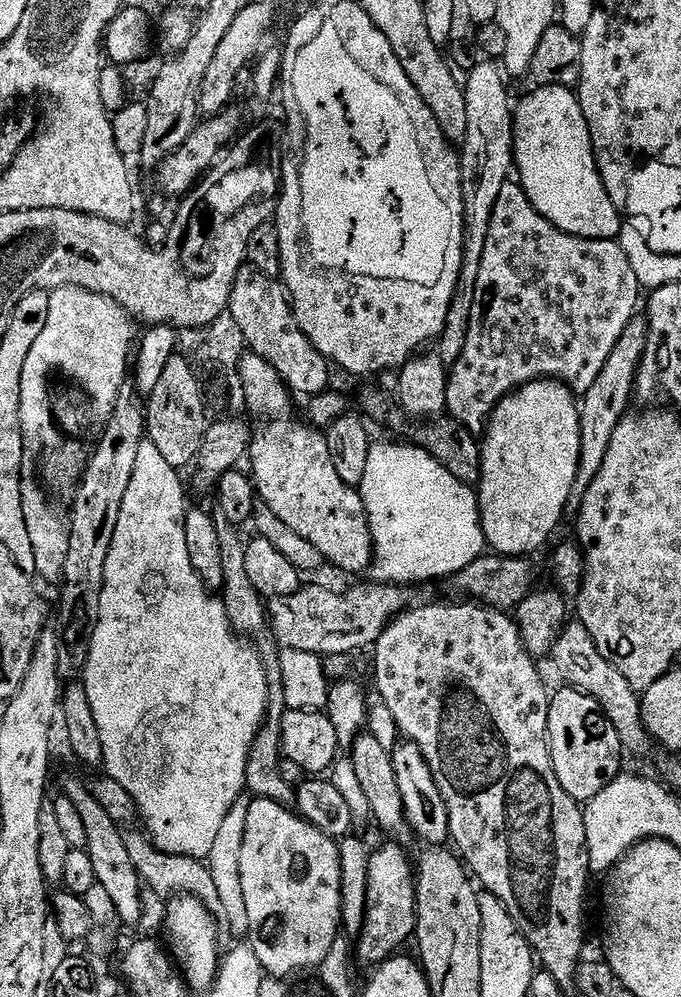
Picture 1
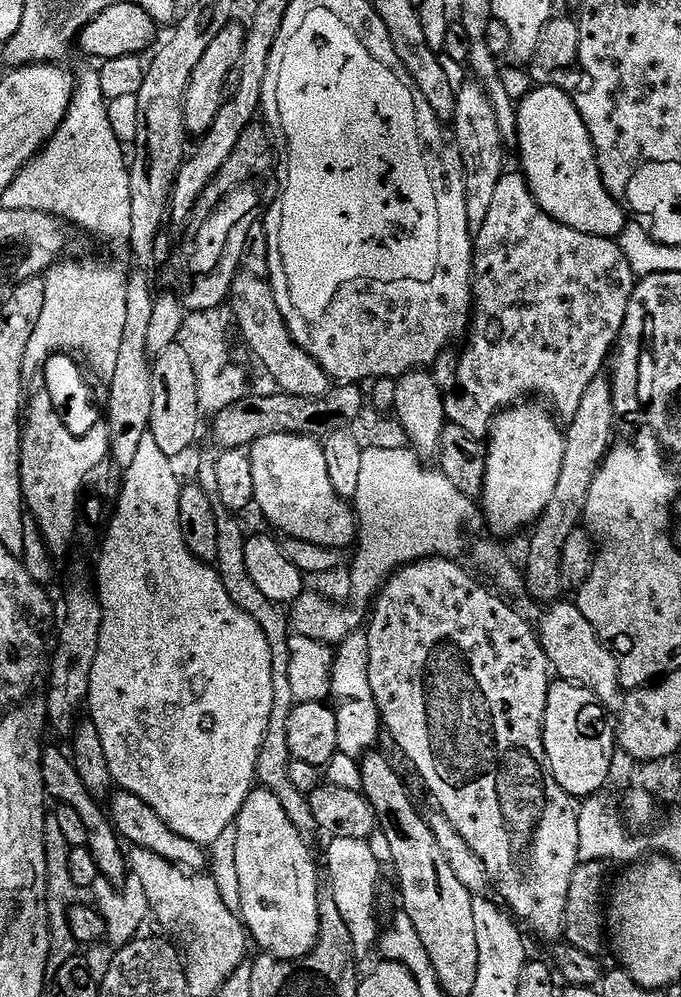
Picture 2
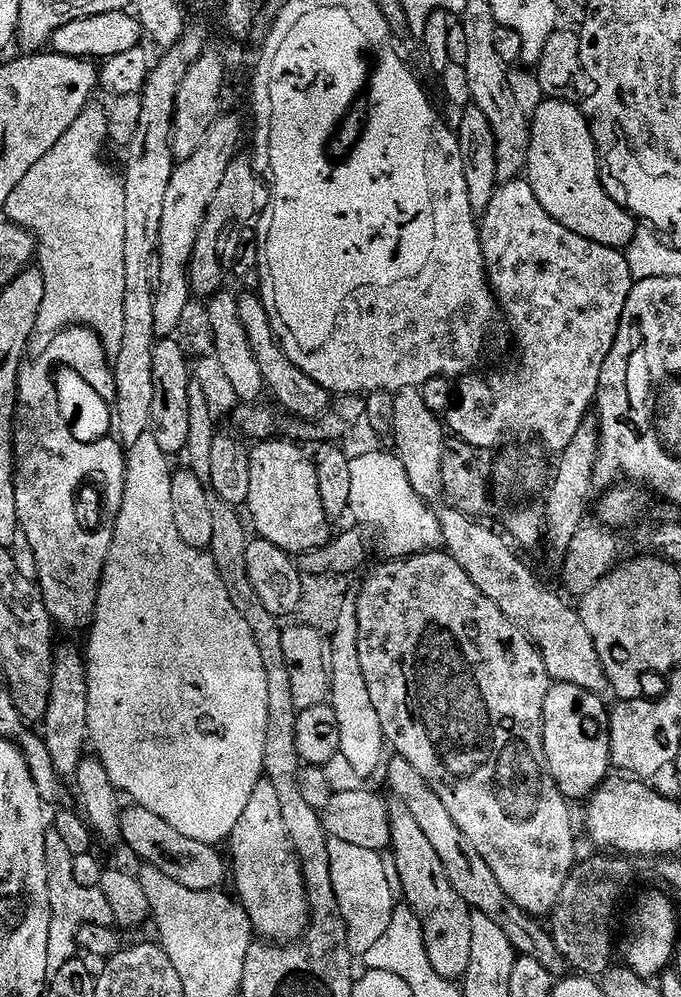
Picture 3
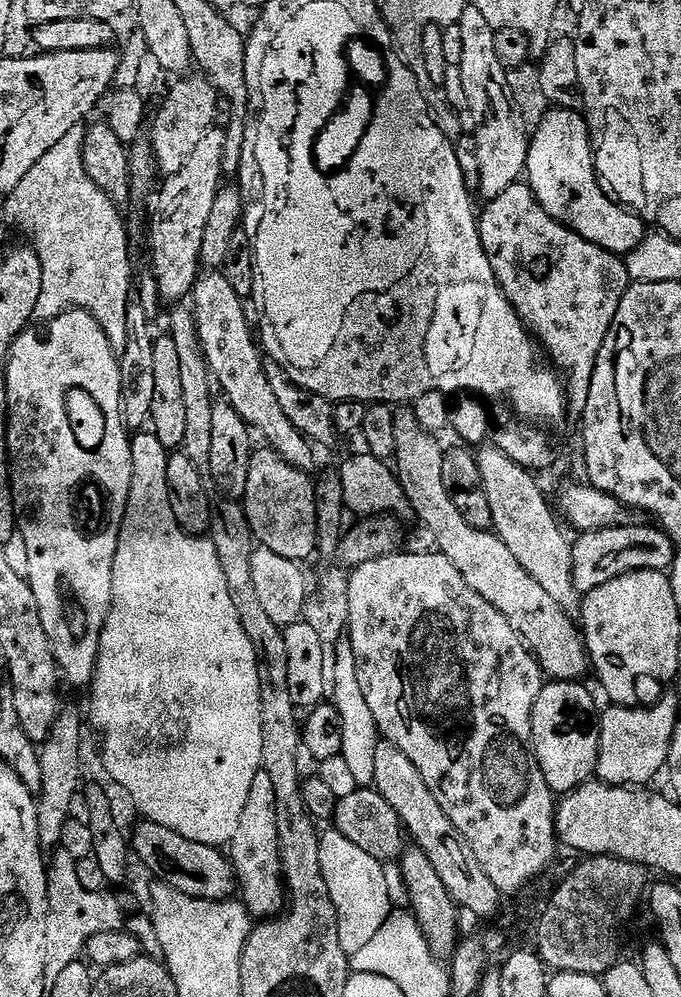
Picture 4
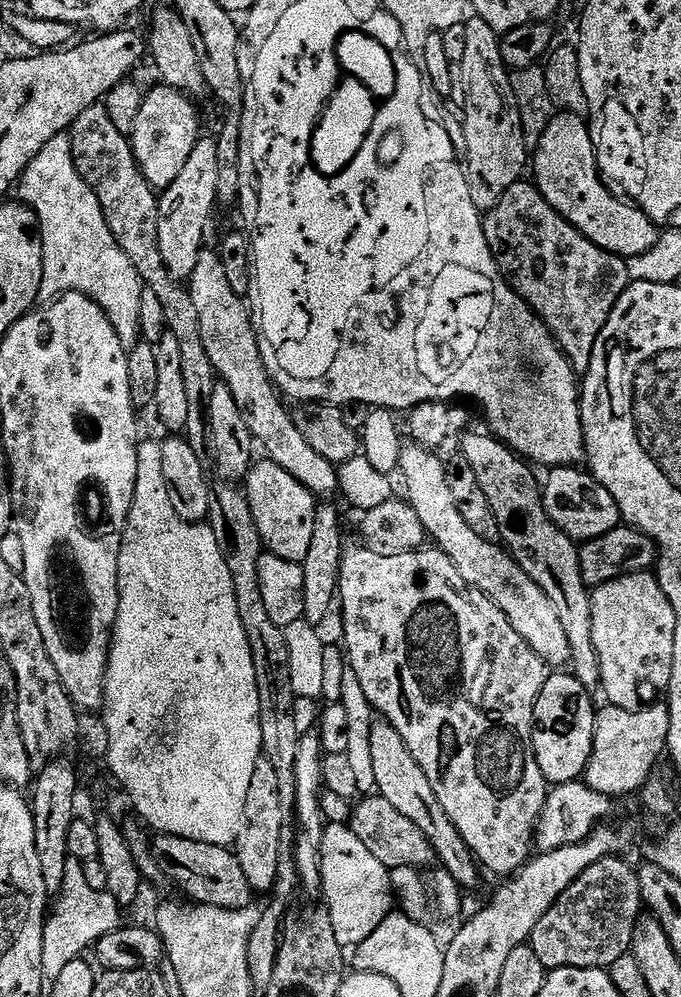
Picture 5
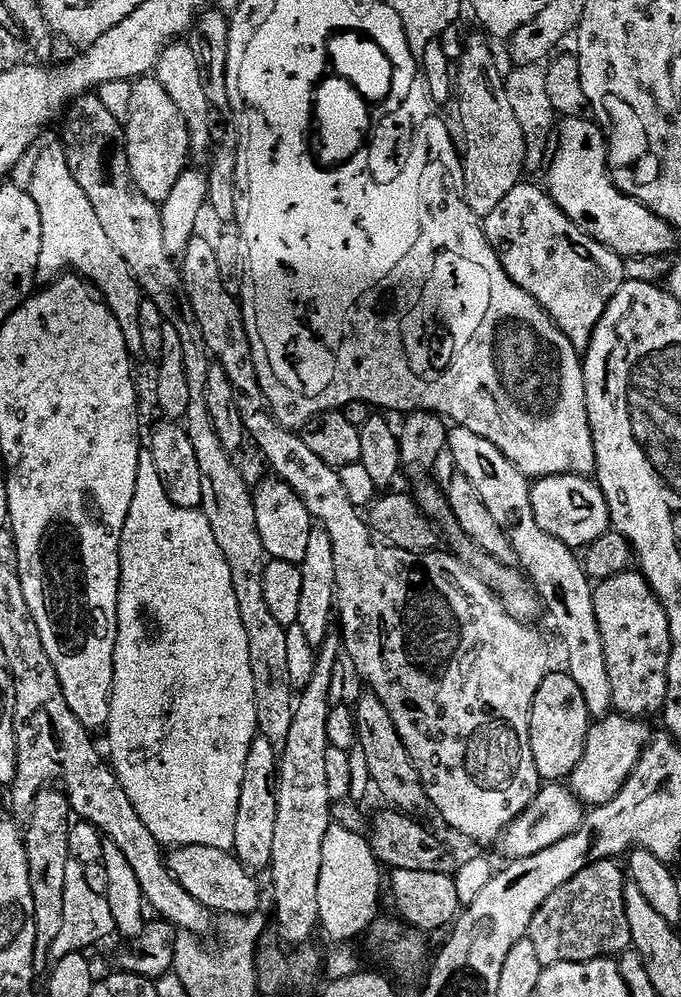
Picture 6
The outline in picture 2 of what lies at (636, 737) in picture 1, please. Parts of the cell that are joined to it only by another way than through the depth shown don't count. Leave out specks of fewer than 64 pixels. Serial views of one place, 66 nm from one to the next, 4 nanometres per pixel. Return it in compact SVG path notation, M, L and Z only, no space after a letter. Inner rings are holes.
M556 602L545 607L540 616L540 628L538 624L538 639L544 647L544 653L548 655L551 671L559 679L569 680L572 684L593 692L605 709L619 709L626 692L620 687L618 666L611 652L598 638L594 626L586 622L586 614L582 614L579 606L574 602L564 603Z

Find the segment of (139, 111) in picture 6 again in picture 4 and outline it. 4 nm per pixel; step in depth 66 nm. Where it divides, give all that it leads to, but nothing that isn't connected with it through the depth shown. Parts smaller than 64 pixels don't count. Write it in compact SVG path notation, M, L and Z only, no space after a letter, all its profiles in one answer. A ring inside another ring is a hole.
M189 75L187 78L180 78L176 85L168 92L168 97L160 104L156 117L150 120L150 143L152 153L156 156L157 169L165 177L178 174L182 166L186 166L190 154L206 138L206 134L213 131L216 120L216 98L218 91L212 81L203 75Z

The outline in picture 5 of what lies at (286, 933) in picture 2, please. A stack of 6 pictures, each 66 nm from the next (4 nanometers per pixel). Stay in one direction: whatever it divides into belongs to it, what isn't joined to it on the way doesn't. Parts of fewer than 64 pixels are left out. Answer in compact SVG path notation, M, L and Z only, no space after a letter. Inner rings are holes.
M262 758L254 766L250 791L246 793L244 824L240 827L240 833L234 845L236 857L242 866L242 874L246 874L246 882L250 882L253 893L273 891L280 861L282 843L280 831L284 828L284 816L286 816L286 809L280 801L278 773L275 772L270 761Z

